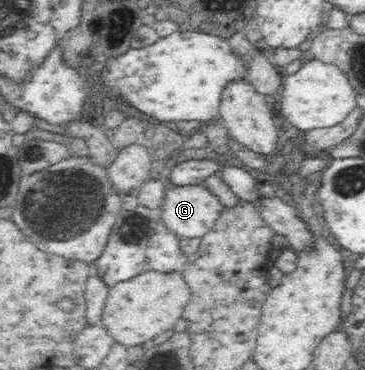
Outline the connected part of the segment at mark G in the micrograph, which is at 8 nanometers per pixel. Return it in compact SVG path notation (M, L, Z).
M204 183L168 187L162 208L165 226L185 238L205 236L223 212L223 204Z

